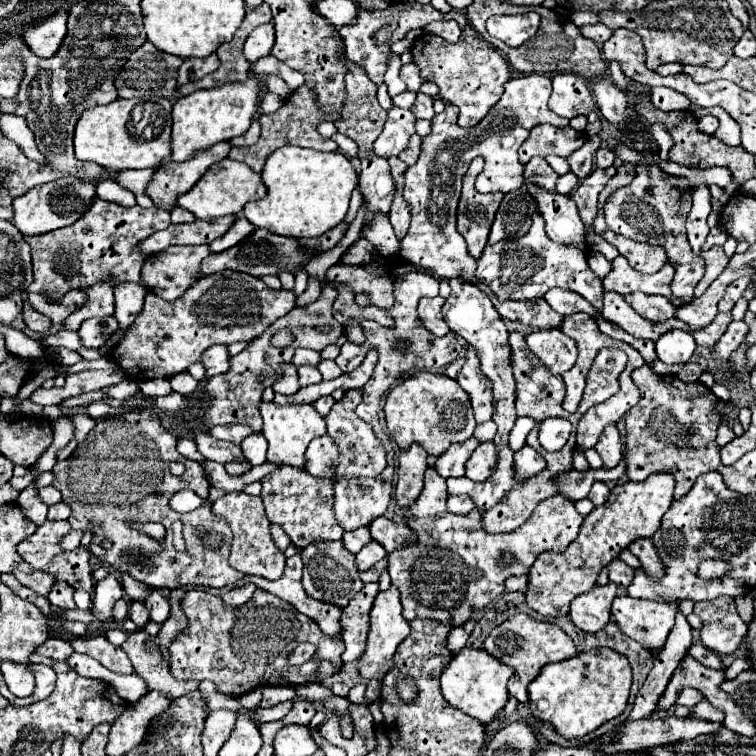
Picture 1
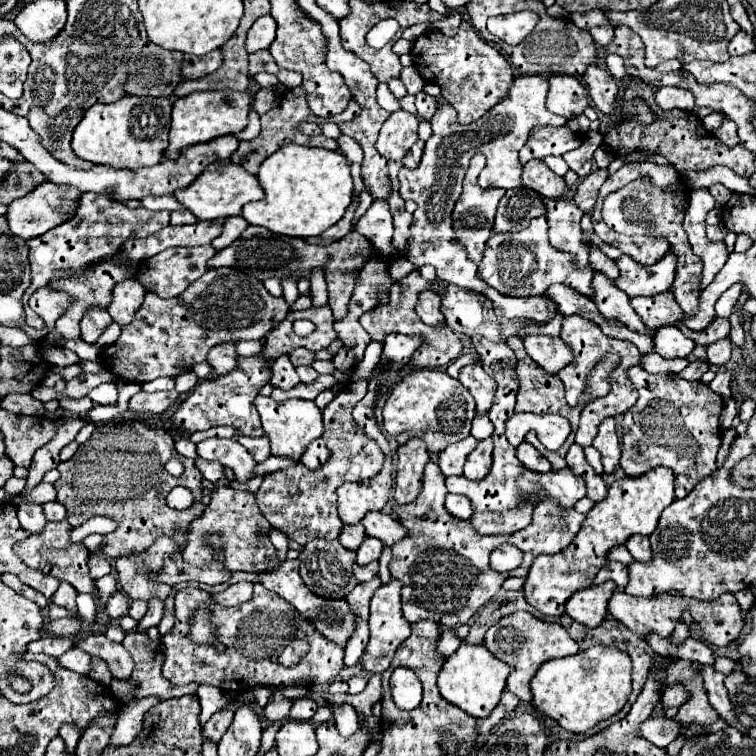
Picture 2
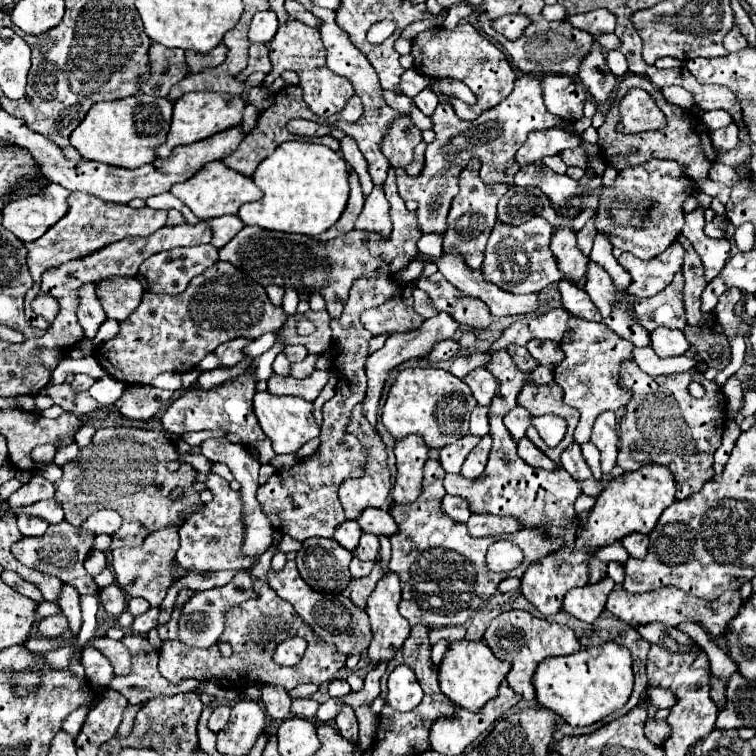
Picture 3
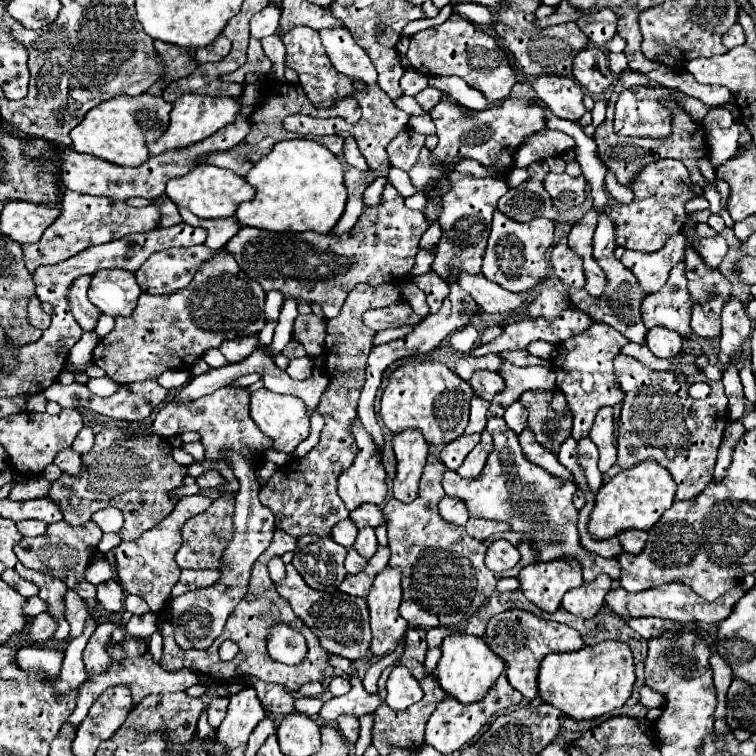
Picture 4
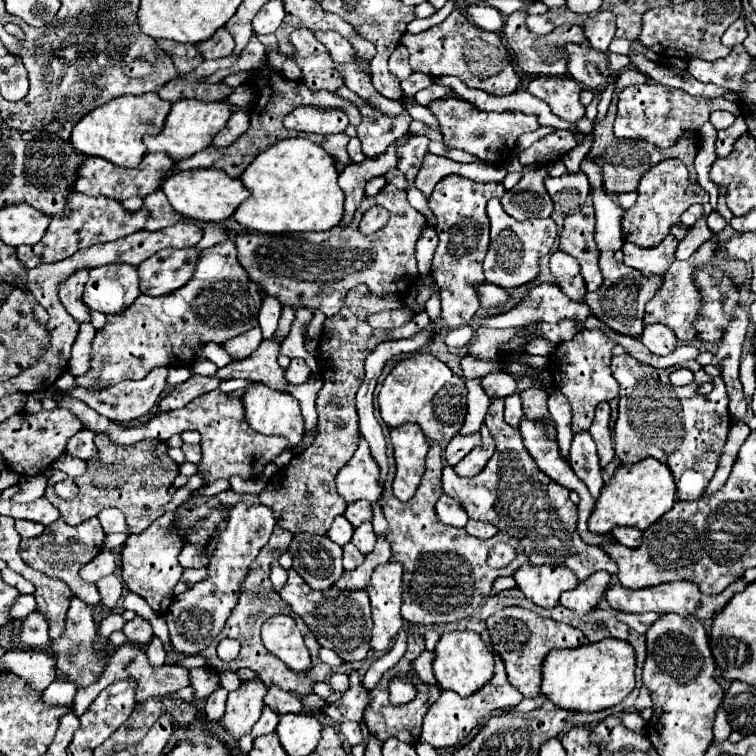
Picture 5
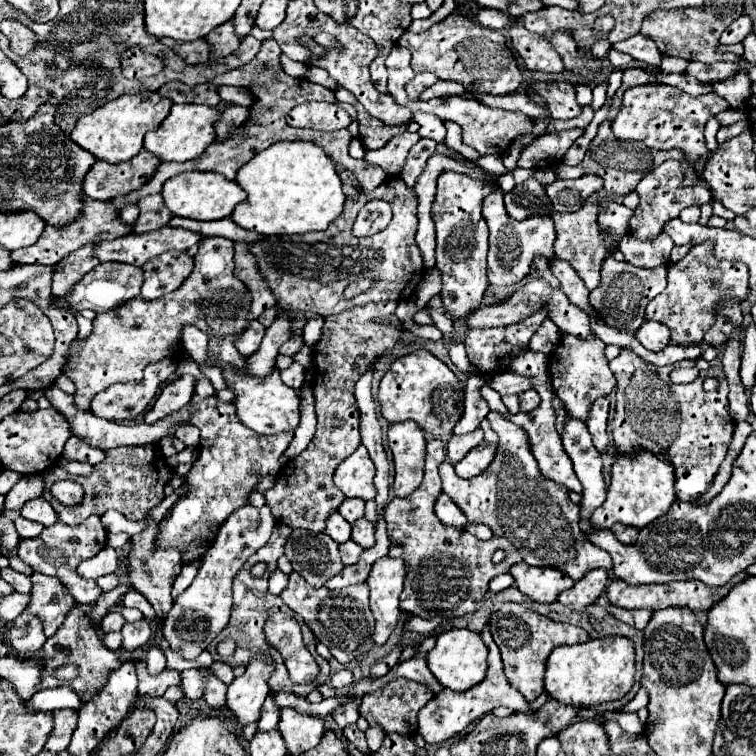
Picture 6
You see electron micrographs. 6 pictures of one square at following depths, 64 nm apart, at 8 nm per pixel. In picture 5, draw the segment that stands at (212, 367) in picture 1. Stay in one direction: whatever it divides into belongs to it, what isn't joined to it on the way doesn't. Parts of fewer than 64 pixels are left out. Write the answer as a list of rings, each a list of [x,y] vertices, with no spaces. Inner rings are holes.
[[[254,328],[252,332],[246,332],[244,336],[236,336],[232,340],[226,340],[222,344],[222,348],[228,352],[228,356],[232,360],[244,360],[260,346],[260,342],[262,342],[260,328]]]

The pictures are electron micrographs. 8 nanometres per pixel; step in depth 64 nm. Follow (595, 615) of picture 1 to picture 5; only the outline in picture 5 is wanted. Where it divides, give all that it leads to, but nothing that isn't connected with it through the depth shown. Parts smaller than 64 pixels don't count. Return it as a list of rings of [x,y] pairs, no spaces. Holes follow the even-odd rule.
[[[596,572],[592,574],[592,578],[580,582],[576,586],[576,590],[568,590],[560,596],[560,604],[566,606],[568,610],[576,612],[576,614],[588,614],[590,610],[594,610],[598,606],[598,602],[602,600],[604,592],[610,586],[610,574],[608,572]]]

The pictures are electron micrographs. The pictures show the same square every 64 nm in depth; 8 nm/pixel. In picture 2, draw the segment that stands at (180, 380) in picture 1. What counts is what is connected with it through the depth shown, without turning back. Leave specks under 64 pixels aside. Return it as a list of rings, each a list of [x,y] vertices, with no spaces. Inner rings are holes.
[[[188,370],[188,372],[184,372],[184,374],[180,374],[180,376],[176,376],[176,386],[174,386],[174,390],[176,392],[180,392],[180,394],[184,394],[184,392],[190,392],[190,390],[194,390],[194,386],[198,384],[198,378],[196,378],[196,374],[192,372],[192,370]]]

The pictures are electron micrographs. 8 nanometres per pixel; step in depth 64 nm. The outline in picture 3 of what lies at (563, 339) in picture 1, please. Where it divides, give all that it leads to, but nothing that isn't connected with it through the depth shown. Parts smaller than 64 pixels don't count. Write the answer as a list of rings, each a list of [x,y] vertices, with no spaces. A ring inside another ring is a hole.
[[[528,342],[526,348],[530,356],[546,368],[556,368],[564,360],[564,352],[558,342]]]

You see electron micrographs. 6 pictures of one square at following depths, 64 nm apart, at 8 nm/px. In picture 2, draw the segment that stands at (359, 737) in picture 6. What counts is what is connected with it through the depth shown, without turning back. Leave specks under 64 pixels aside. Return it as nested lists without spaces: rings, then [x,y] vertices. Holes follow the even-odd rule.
[[[332,704],[334,708],[334,722],[338,732],[344,738],[350,738],[356,730],[358,730],[358,718],[356,718],[356,710],[350,704]]]

